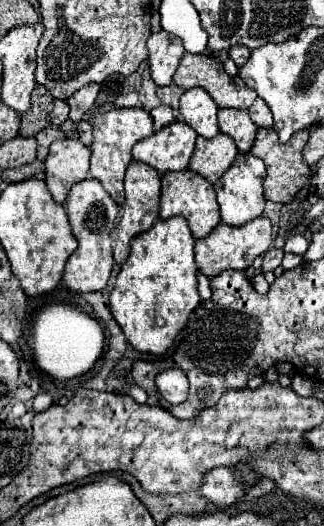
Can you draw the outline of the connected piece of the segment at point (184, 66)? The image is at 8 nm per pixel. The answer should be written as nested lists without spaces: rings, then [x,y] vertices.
[[[185,52],[173,82],[183,90],[193,86],[207,90],[219,108],[247,110],[257,98],[257,92],[247,88],[239,76],[229,76],[223,70],[221,60],[205,54]]]

